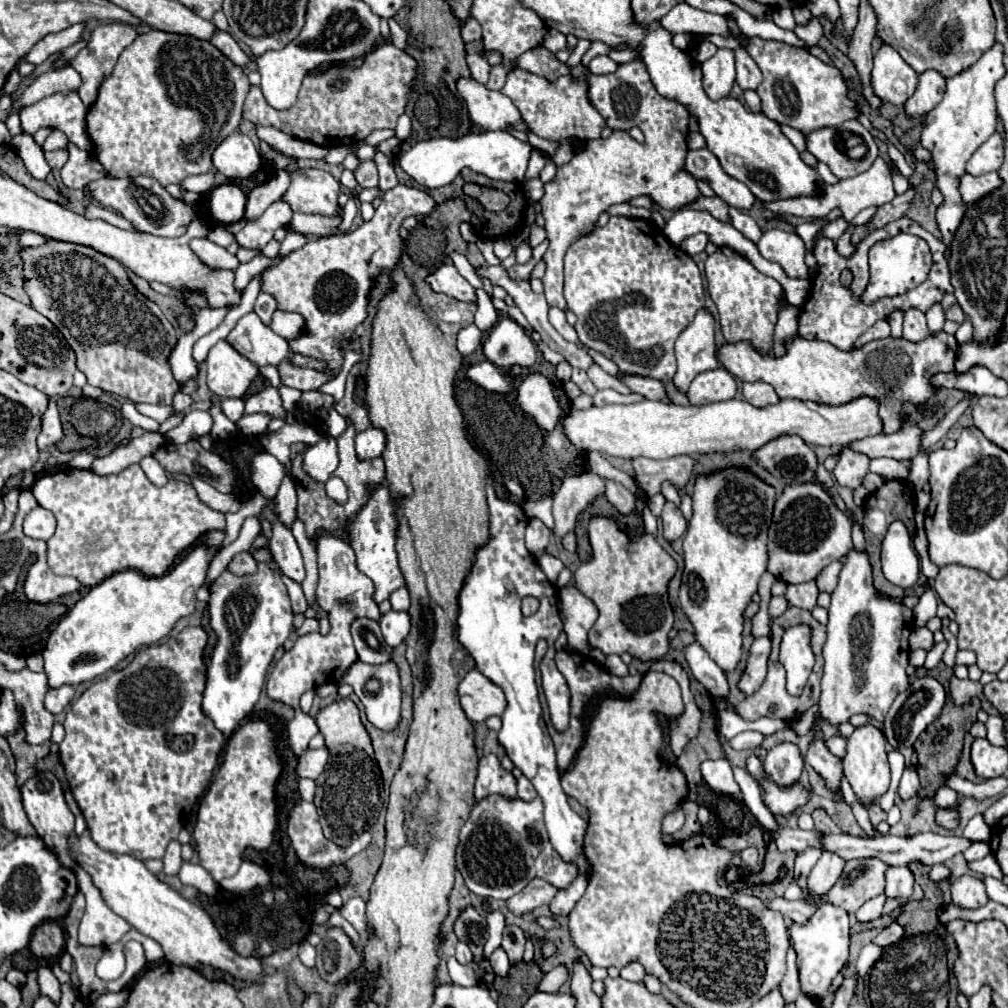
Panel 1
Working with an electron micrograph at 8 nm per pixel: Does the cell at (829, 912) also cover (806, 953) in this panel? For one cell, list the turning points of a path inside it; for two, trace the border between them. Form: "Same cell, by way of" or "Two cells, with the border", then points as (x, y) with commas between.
Same cell, by way of (819, 933)

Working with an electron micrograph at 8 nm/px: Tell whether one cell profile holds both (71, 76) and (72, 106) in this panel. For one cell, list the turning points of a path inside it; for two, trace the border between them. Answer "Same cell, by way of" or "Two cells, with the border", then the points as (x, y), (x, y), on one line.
Two cells, with the border (18, 112), (24, 107), (36, 104), (47, 96), (52, 96), (59, 92), (77, 91)

